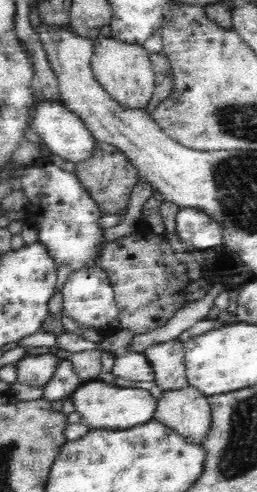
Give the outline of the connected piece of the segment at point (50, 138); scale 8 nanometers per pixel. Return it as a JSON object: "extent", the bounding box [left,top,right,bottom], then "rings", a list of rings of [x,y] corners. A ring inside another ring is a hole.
{"extent":[32,100,95,162],"rings":[[[42,100],[32,115],[38,138],[51,153],[74,162],[88,158],[95,138],[62,101]]]}

